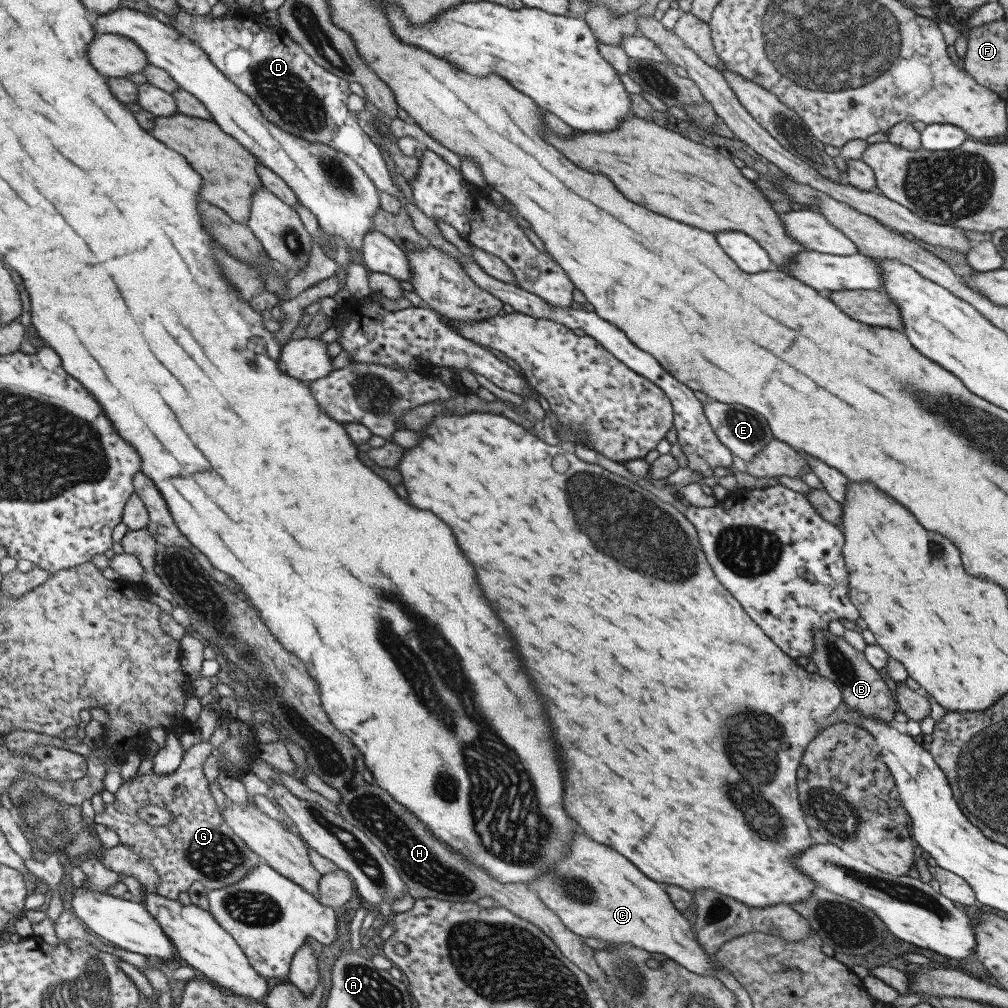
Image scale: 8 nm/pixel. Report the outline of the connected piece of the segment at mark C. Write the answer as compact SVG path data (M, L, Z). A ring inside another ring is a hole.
M575 836L571 848L573 850L569 852L569 858L561 862L555 872L545 874L531 884L541 902L561 919L561 923L568 930L581 938L628 945L649 954L662 954L688 972L703 976L713 975L715 968L720 965L715 958L709 958L705 954L705 950L696 940L696 935L691 932L687 920L673 906L661 883L649 880L642 872L637 872L637 868L633 868L633 864L629 864L621 854L605 848L603 844L587 840L585 836Z

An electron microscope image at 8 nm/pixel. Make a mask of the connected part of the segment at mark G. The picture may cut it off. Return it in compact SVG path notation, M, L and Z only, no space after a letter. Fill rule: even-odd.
M237 719L231 720L227 729L215 729L214 734L211 736L208 742L198 740L193 745L189 746L184 751L180 765L173 771L169 772L165 776L161 774L153 774L150 771L147 774L135 774L130 780L121 783L119 788L114 794L114 801L109 804L103 803L103 812L101 814L95 814L93 823L102 827L107 826L115 832L118 838L119 844L131 848L133 854L137 854L137 858L145 858L147 862L151 862L151 866L155 868L157 872L157 885L155 885L155 892L163 898L169 898L169 900L176 900L177 894L181 892L187 892L187 888L193 884L193 882L200 882L205 886L207 891L217 890L217 888L225 888L229 884L235 884L237 880L241 880L247 872L251 872L257 864L259 864L259 857L245 845L245 843L237 836L233 834L233 831L227 826L227 823L223 821L221 817L221 811L217 804L213 801L209 789L207 788L207 780L202 773L202 764L206 756L213 749L217 749L221 745L221 741L229 735L249 735L251 739L257 741L256 732L252 726L240 722ZM148 804L155 804L161 808L163 812L170 812L172 818L167 820L167 824L151 825L138 818L136 810L143 808Z

